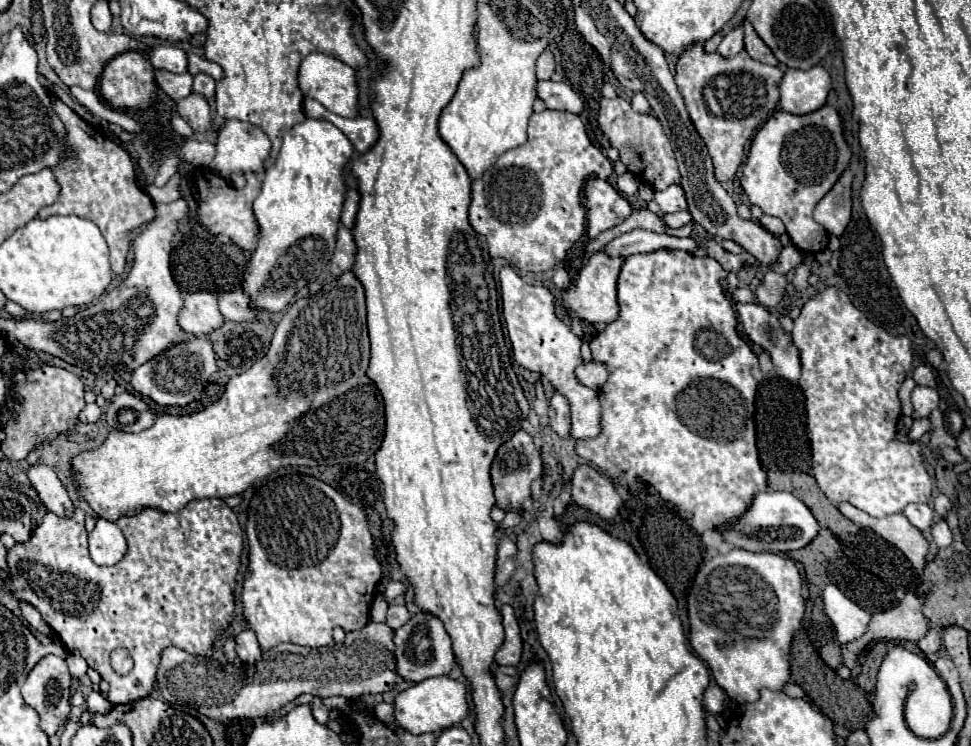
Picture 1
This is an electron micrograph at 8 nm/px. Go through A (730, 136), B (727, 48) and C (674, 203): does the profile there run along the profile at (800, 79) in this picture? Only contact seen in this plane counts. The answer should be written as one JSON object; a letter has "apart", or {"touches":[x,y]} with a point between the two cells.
{"A":{"touches":[778,88]},"B":"apart","C":"apart"}

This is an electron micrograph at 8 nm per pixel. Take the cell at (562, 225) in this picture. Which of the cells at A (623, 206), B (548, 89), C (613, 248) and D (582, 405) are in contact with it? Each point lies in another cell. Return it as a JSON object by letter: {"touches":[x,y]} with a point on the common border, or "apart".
{"A":{"touches":[582,200]},"B":{"touches":[563,110]},"C":"apart","D":{"touches":[515,268]}}

